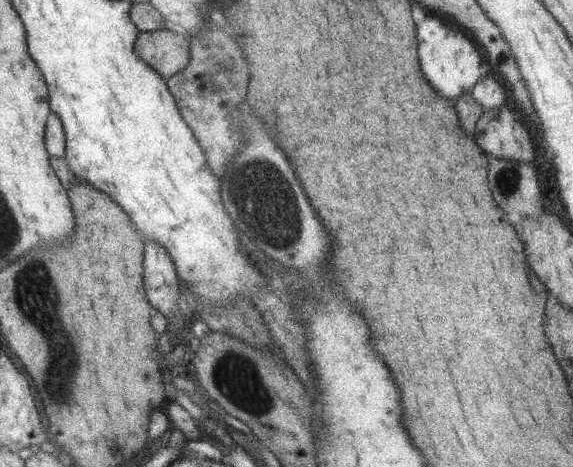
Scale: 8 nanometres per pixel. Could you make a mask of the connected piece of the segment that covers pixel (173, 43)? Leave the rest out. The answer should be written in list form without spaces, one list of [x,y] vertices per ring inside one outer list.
[[[170,27],[156,31],[139,32],[138,39],[135,41],[135,51],[165,80],[186,68],[191,54],[188,38],[184,35],[179,35],[177,32],[173,32],[170,30]]]

